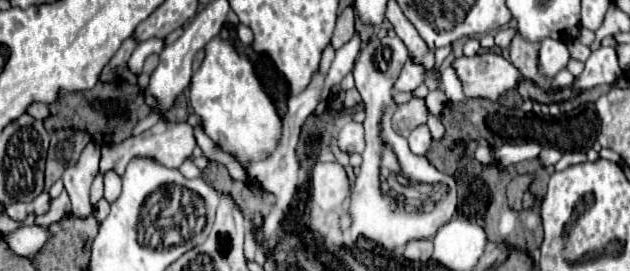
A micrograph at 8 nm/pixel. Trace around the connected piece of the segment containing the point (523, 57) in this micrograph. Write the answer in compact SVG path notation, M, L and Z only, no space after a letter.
M516 36L510 44L510 60L522 72L522 78L534 80L542 88L550 88L552 78L540 74L540 70L538 70L540 46L542 46L540 42L528 42L528 40Z

